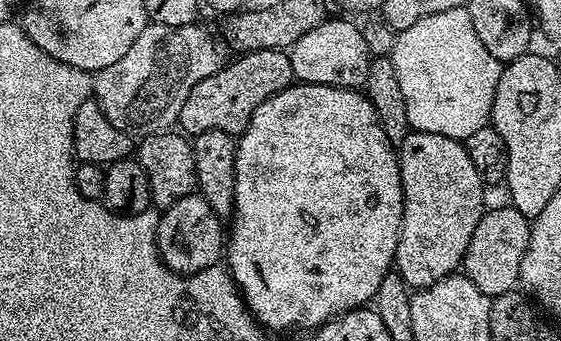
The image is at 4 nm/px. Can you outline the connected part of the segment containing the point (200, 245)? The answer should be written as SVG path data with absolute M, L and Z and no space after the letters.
M195 191L189 193L184 199L176 199L176 203L172 203L172 207L161 210L158 219L158 254L167 267L173 273L199 273L208 267L219 264L224 257L224 221L223 218L216 215L216 211L212 211L212 207L208 207L208 203L202 198L201 193Z

